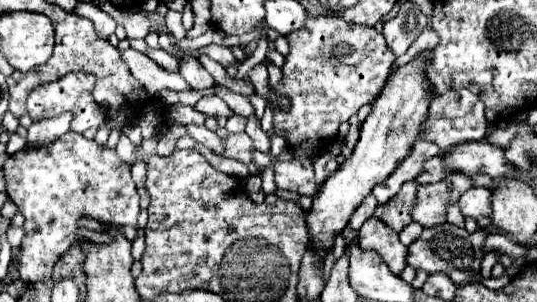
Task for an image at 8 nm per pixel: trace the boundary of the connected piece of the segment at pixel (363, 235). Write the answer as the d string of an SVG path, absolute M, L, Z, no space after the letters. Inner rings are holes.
M368 218L358 232L358 242L364 248L374 248L388 264L392 274L400 276L406 262L406 246L398 240L398 234L384 226L378 218Z

